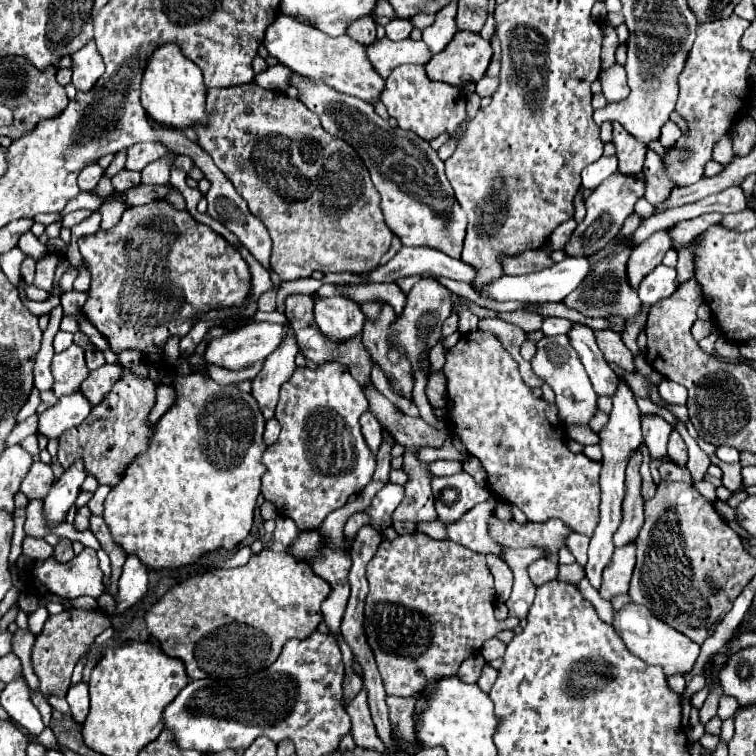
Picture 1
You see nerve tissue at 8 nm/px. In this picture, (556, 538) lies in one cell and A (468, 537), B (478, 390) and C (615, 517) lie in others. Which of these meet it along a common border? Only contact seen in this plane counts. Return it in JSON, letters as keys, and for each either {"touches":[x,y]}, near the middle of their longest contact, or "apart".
{"A":{"touches":[490,533]},"B":{"touches":[553,517]},"C":"apart"}

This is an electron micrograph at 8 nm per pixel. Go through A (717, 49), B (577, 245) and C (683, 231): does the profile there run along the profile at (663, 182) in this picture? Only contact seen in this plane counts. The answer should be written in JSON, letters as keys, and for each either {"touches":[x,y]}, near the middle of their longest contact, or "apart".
{"A":{"touches":[666,173]},"B":{"touches":[643,183]},"C":"apart"}

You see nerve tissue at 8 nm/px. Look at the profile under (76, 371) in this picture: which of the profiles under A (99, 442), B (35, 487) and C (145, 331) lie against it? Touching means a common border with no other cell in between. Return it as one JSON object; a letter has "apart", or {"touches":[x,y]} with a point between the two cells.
{"A":"apart","B":"apart","C":"apart"}

